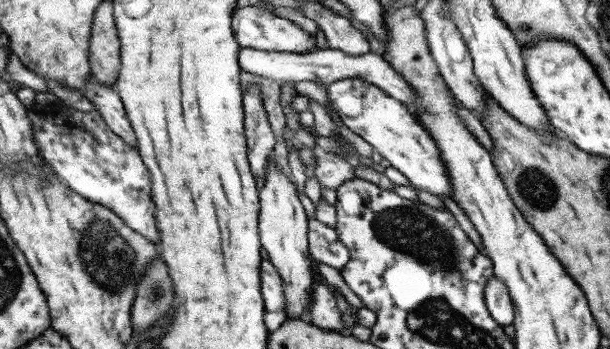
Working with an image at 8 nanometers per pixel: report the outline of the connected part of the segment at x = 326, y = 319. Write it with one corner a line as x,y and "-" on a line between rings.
317,275
314,276
310,294
312,295
312,304
308,309
307,320
319,329
346,333
336,297
329,286
317,281

